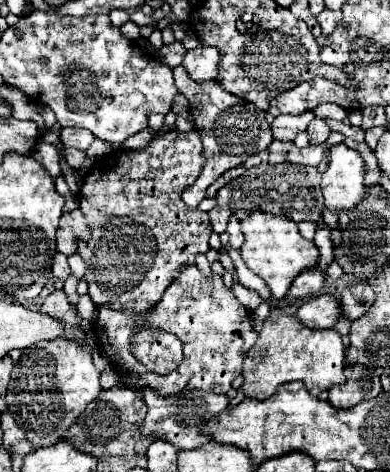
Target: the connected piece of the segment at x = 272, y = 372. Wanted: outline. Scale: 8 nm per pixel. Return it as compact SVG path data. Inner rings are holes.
M275 308L271 316L265 320L263 330L255 346L247 352L243 360L243 394L245 398L265 400L275 392L275 386L283 382L301 380L311 396L319 396L321 392L329 390L335 384L345 380L345 346L341 342L341 334L335 330L311 330L299 324L295 316L283 316Z

